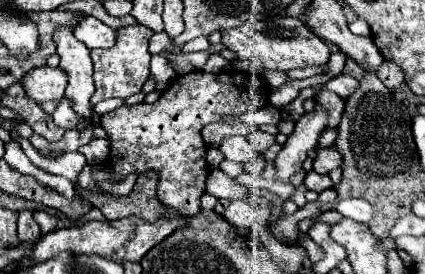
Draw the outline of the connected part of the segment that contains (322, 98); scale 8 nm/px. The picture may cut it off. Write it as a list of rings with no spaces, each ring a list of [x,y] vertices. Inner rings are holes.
[[[321,91],[321,93],[317,93],[317,97],[315,97],[315,103],[323,105],[325,109],[329,109],[329,113],[331,113],[329,127],[337,127],[337,125],[339,125],[339,121],[341,121],[343,107],[345,107],[343,99],[341,99],[339,95],[331,93],[331,91]]]

